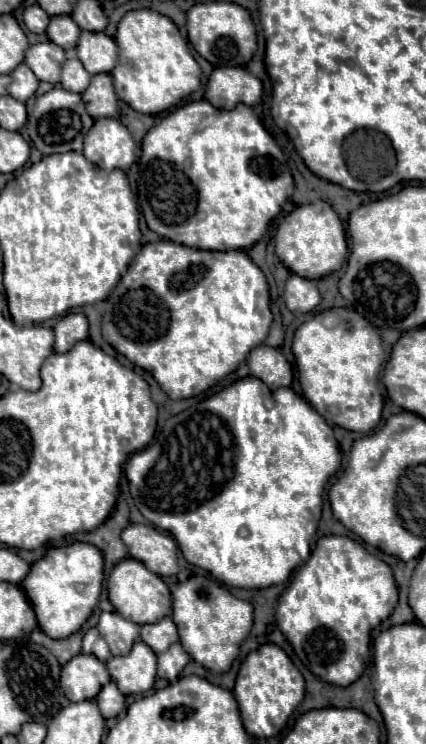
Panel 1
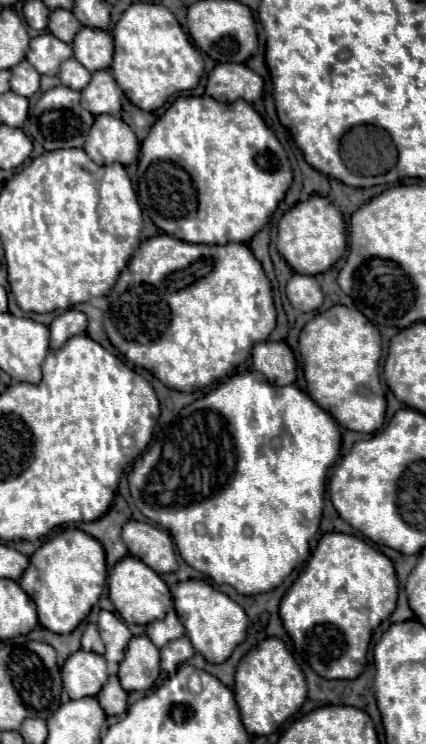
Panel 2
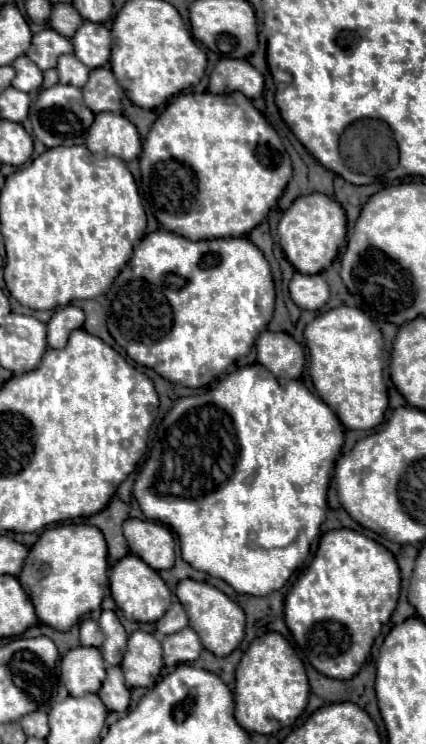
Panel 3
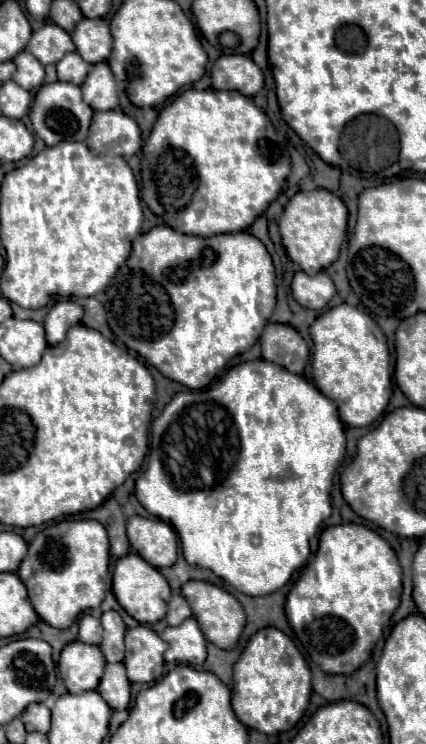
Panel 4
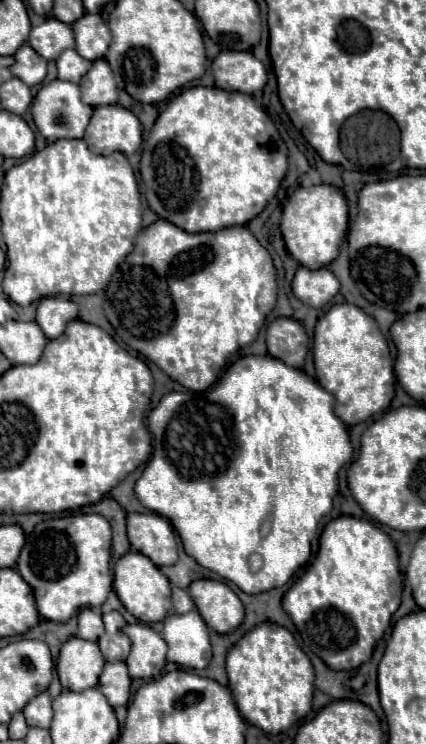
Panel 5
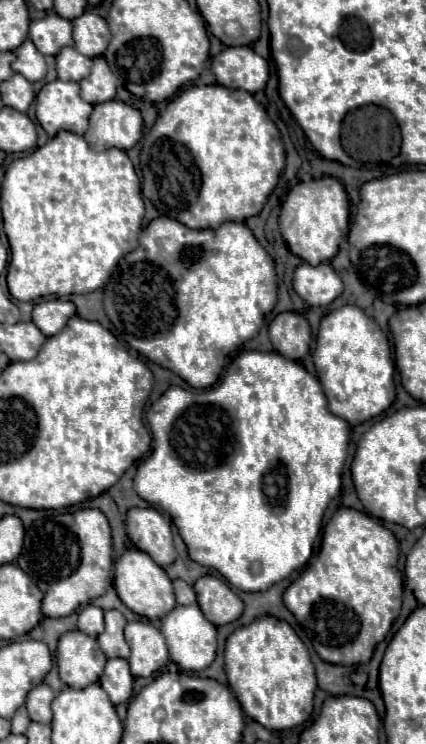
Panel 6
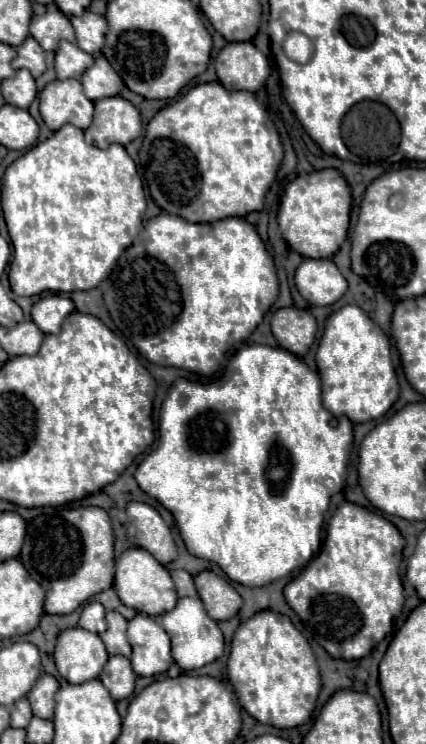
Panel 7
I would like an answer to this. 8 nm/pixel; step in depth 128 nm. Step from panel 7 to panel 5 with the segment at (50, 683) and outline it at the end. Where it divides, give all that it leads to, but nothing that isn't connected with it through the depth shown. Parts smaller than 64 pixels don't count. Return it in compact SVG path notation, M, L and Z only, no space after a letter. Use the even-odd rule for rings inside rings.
M42 692L40 696L32 698L24 706L24 716L28 720L28 726L38 726L38 728L50 728L52 722L52 706L50 706L50 694Z

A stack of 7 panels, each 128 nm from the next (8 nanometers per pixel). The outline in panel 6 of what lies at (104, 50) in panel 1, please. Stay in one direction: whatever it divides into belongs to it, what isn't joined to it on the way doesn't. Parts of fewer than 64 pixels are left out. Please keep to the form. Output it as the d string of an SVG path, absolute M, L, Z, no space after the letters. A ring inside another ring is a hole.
M88 10L80 18L72 20L72 24L74 24L76 50L88 58L102 56L108 46L108 40L112 38L106 20Z

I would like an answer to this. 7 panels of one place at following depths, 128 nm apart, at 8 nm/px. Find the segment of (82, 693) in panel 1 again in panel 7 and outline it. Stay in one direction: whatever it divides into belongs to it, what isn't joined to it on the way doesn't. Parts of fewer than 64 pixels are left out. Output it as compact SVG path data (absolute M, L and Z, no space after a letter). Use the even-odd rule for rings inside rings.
M68 628L58 636L54 660L64 680L70 684L82 684L100 676L108 652L98 634L84 628Z

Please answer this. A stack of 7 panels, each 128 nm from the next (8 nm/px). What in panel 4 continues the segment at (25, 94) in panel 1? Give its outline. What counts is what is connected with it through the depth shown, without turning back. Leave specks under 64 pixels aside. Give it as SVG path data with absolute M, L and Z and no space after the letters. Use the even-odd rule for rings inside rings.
M20 52L14 58L16 64L16 72L12 76L12 80L16 84L20 84L24 90L34 90L40 88L44 82L44 66L30 54L30 52Z

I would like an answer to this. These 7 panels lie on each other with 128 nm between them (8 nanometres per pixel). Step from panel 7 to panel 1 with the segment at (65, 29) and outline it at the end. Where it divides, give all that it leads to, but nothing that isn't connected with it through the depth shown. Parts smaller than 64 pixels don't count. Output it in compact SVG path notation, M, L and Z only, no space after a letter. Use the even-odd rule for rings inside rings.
M40 42L26 50L24 62L28 64L28 68L32 68L34 76L40 82L58 84L64 60L66 60L66 52L60 46L56 46L54 42Z

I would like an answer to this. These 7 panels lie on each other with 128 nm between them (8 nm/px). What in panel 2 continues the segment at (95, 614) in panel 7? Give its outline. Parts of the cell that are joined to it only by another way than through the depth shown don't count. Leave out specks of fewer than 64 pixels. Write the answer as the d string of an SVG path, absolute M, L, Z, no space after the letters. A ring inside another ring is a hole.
M88 624L84 634L82 634L82 650L88 650L88 652L96 652L96 654L104 654L104 642L98 634L98 628L96 624Z

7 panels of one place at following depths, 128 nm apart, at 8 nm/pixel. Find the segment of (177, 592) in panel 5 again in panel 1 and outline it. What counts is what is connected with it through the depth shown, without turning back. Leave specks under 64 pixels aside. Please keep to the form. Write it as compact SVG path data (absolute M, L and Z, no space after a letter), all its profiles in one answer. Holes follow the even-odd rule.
M162 618L156 624L144 624L140 630L140 638L156 652L166 652L172 644L178 642L176 626L172 624L172 618Z

